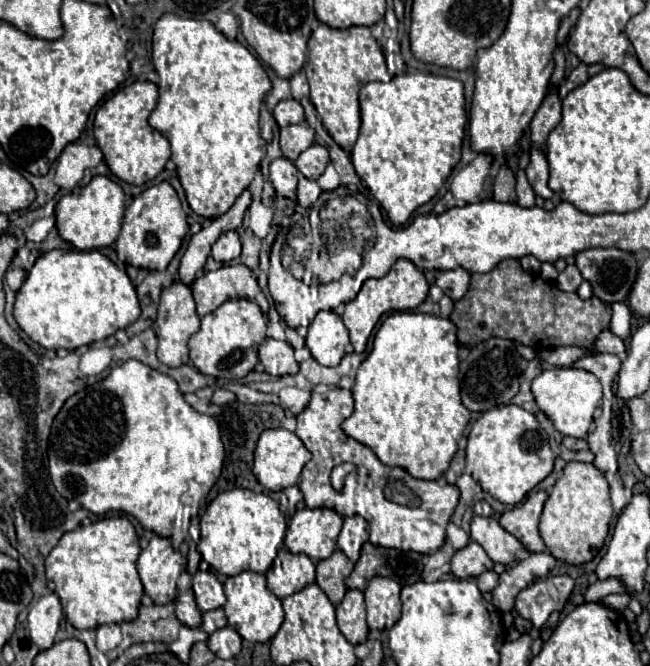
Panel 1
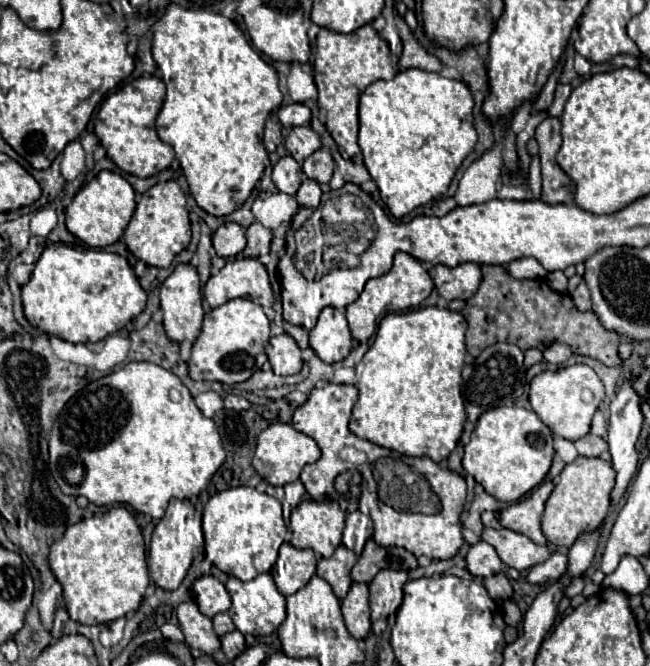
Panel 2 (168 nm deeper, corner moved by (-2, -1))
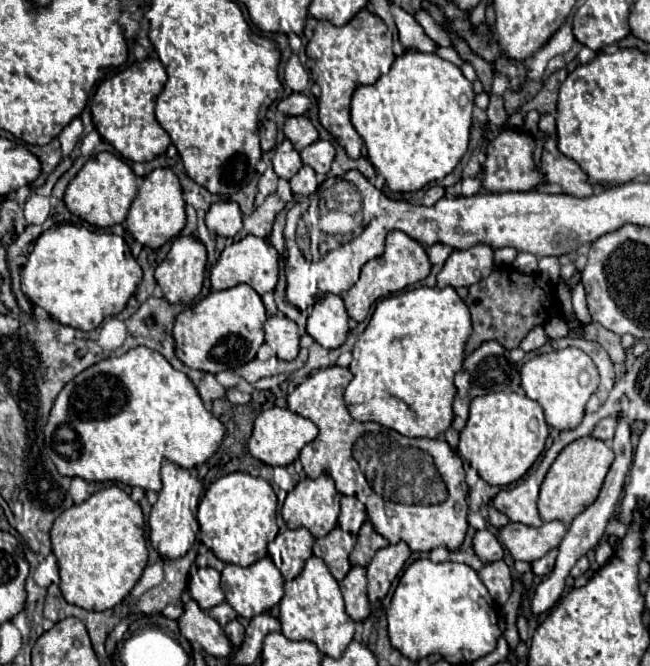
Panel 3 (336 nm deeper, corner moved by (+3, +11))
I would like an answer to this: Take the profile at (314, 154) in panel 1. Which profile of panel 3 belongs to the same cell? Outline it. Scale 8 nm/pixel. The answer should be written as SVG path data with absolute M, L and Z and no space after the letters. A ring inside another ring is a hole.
M317 140L317 144L311 144L309 148L301 150L303 164L311 166L321 176L325 176L329 172L333 158L335 158L335 148L327 140Z

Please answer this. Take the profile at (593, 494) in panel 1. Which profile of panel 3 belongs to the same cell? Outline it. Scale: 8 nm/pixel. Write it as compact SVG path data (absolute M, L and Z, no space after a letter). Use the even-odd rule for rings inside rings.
M585 436L579 438L571 444L567 444L559 456L555 458L555 462L551 464L543 484L541 484L541 492L539 492L539 514L543 518L543 522L551 522L551 520L561 520L563 524L571 524L571 520L581 514L589 504L595 502L595 498L599 496L599 490L603 486L605 474L613 464L613 450L599 438L593 436Z

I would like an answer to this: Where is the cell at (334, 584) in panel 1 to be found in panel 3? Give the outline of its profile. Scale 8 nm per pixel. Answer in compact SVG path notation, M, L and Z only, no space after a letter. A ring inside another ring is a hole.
M333 528L327 536L317 538L315 546L313 546L313 554L317 558L321 558L327 568L331 570L331 574L341 582L345 578L345 574L351 570L349 564L349 550L343 542L343 532L341 528Z

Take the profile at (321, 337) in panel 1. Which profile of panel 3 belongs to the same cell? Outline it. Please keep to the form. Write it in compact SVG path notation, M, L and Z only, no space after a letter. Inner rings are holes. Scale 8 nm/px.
M327 294L311 310L307 318L307 332L323 348L339 348L349 332L349 316L341 296Z

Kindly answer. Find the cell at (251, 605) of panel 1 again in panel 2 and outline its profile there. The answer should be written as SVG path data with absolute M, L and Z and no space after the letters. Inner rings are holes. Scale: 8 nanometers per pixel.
M258 574L250 582L242 582L238 578L230 578L226 582L226 590L228 590L230 598L232 598L232 606L228 610L228 616L232 618L236 630L240 630L242 634L270 636L284 622L284 618L286 618L286 600L276 590L276 584L274 584L270 574Z

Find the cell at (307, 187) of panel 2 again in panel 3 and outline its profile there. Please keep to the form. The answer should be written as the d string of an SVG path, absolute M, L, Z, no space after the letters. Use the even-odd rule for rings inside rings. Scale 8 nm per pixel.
M303 166L303 168L289 180L289 184L291 184L293 194L299 194L299 196L309 196L309 194L313 194L313 192L317 190L317 180L315 180L313 168Z

